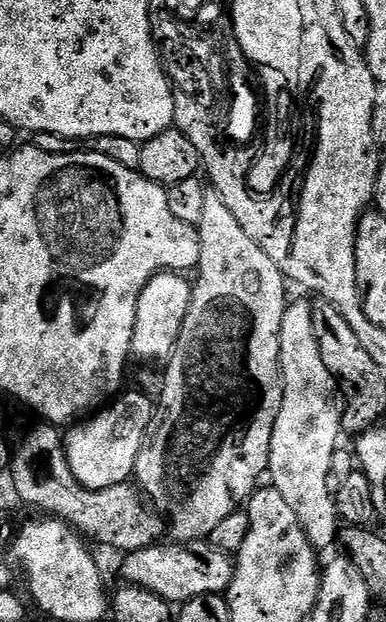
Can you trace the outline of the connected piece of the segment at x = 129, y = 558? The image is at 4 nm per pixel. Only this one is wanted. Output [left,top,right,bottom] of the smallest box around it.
[120,541,236,605]

